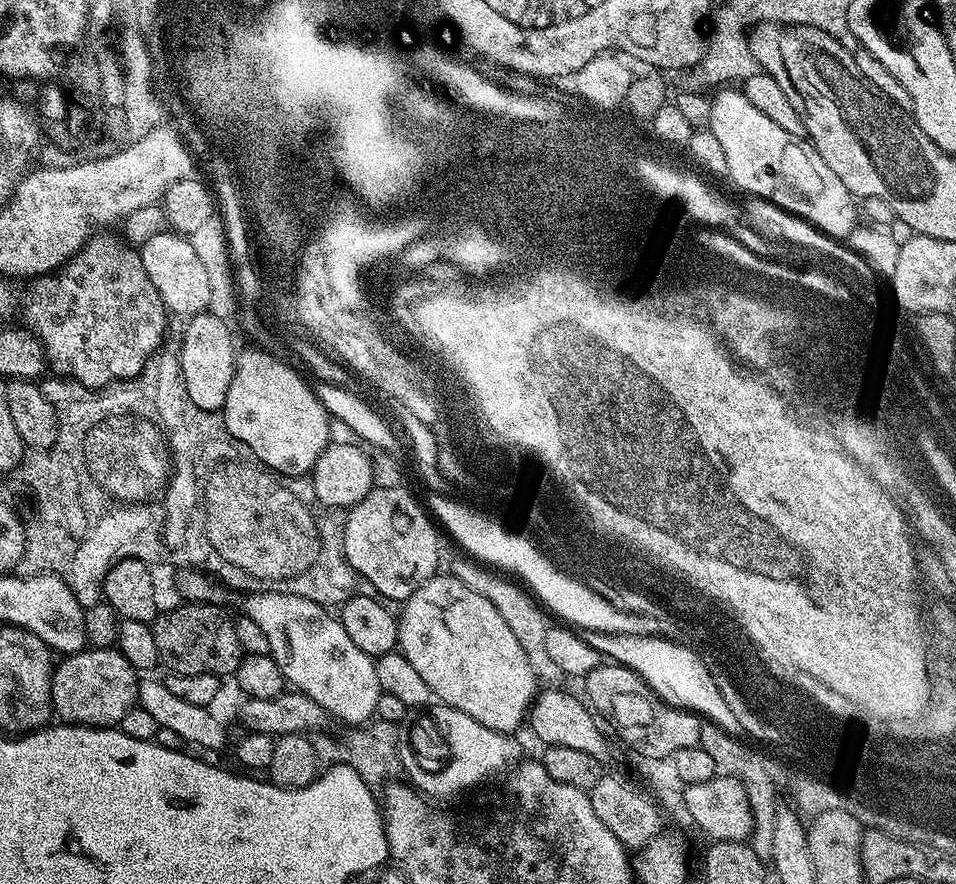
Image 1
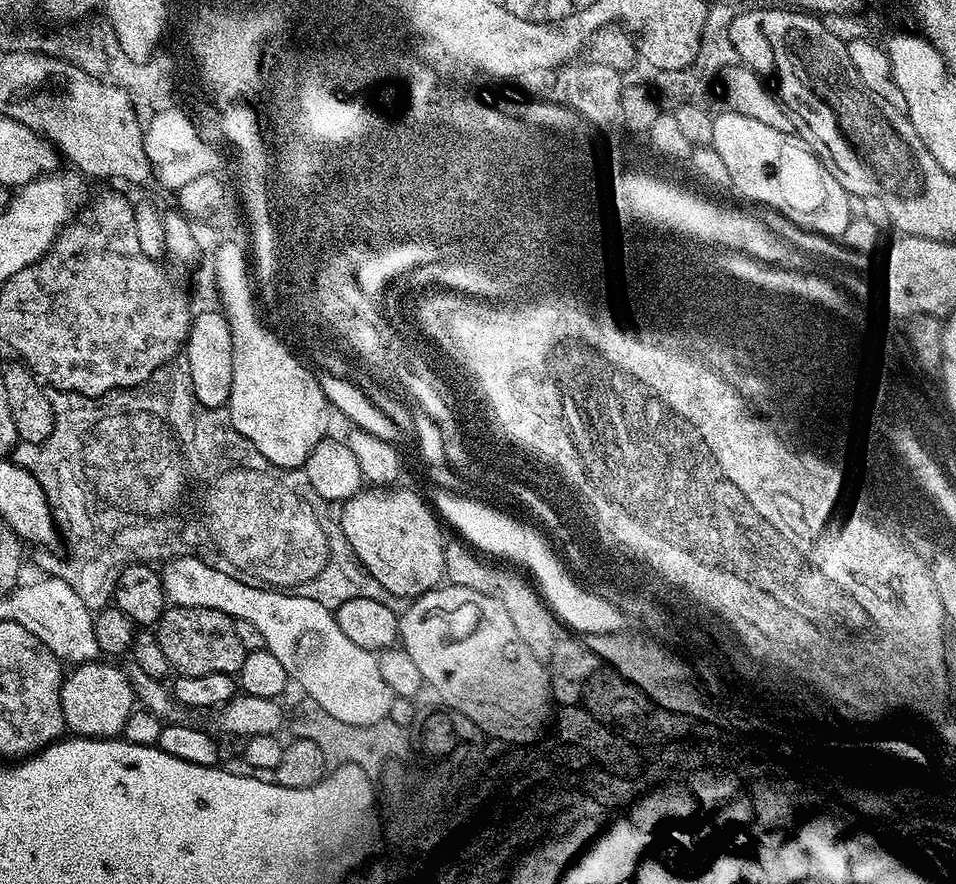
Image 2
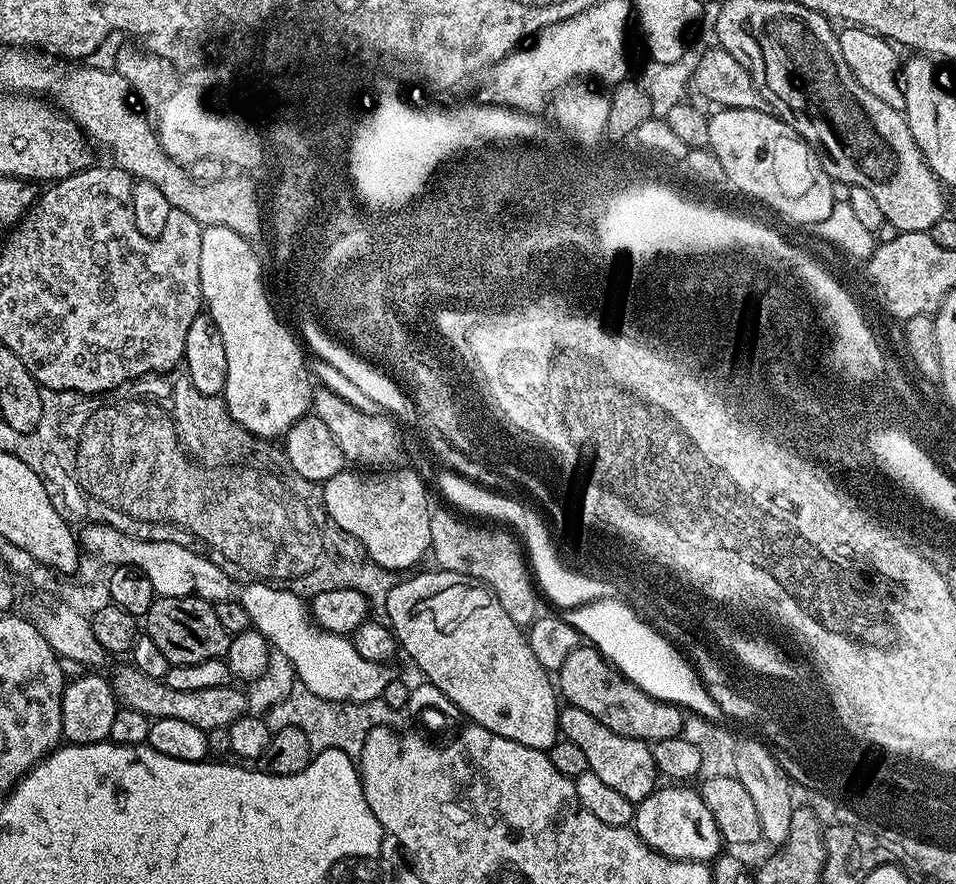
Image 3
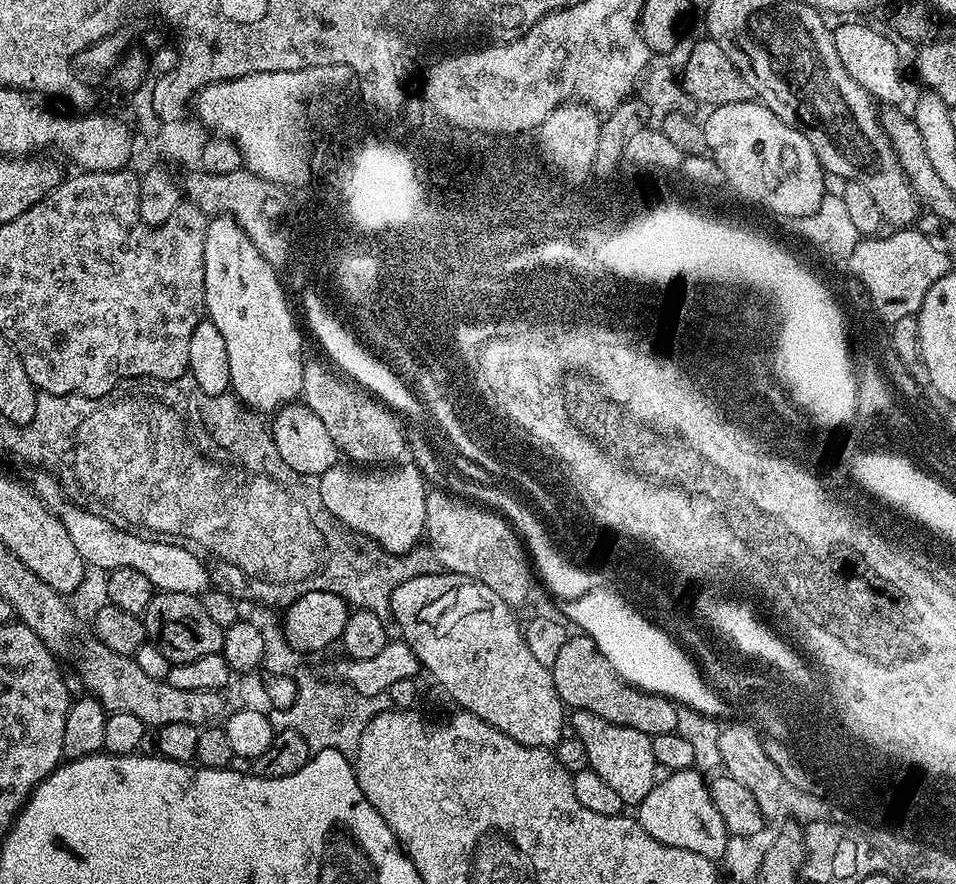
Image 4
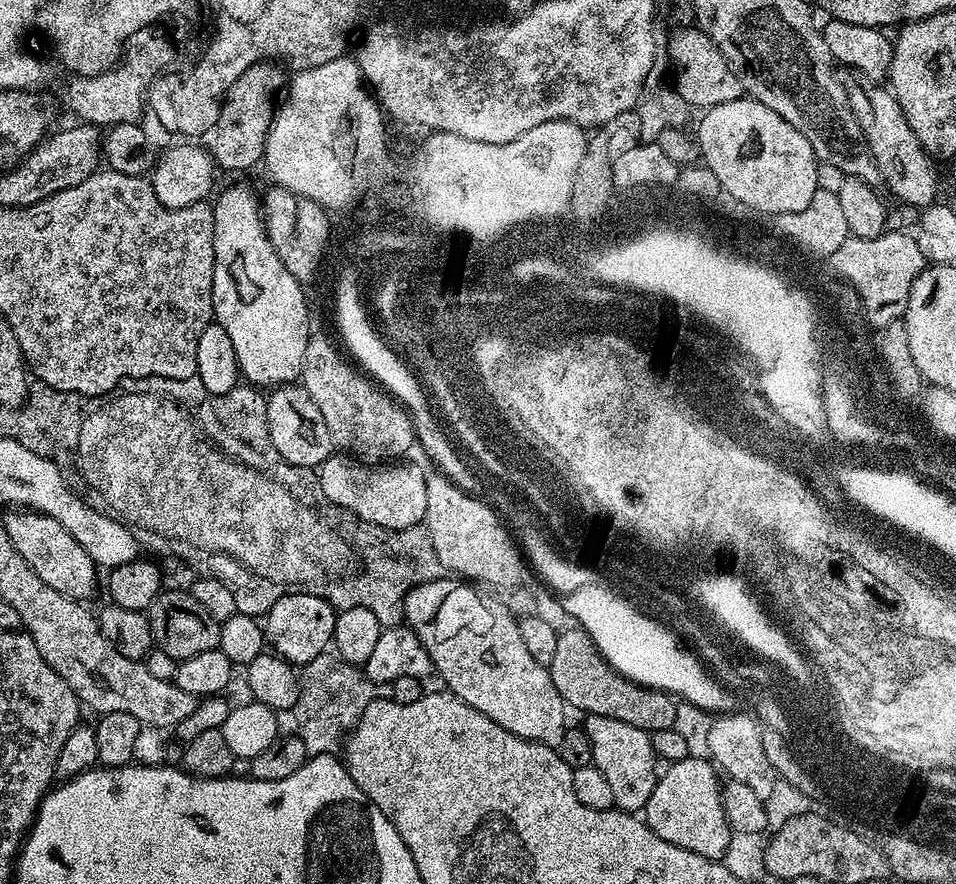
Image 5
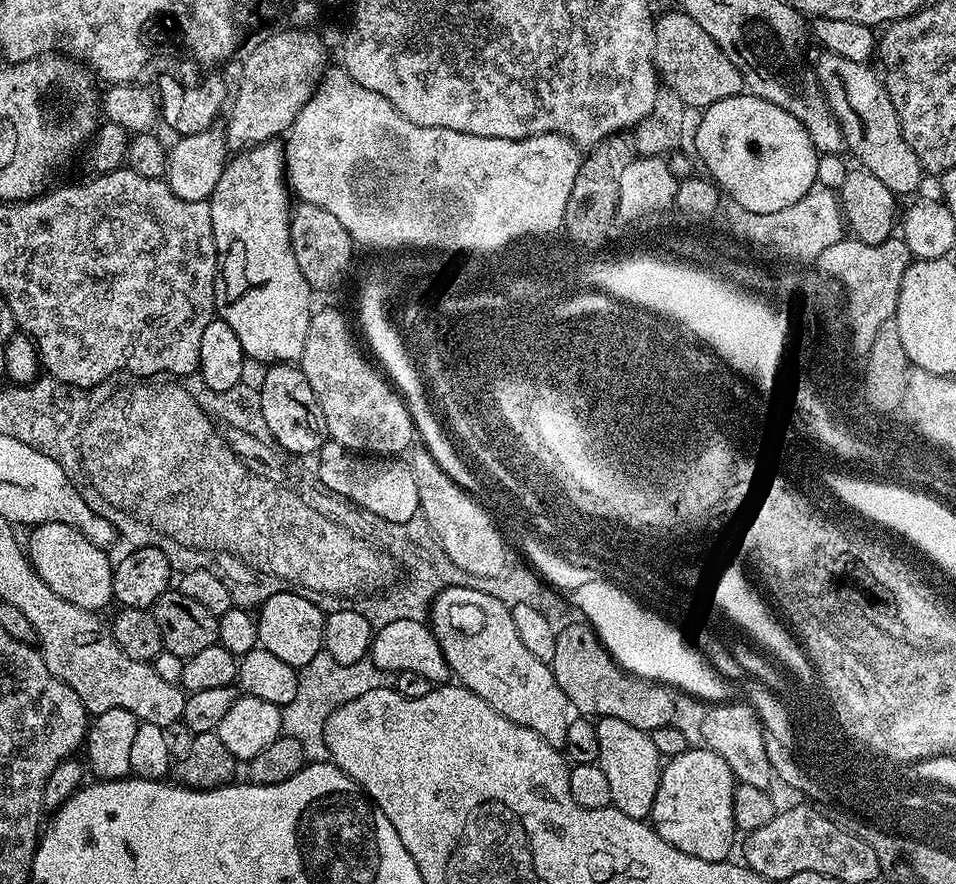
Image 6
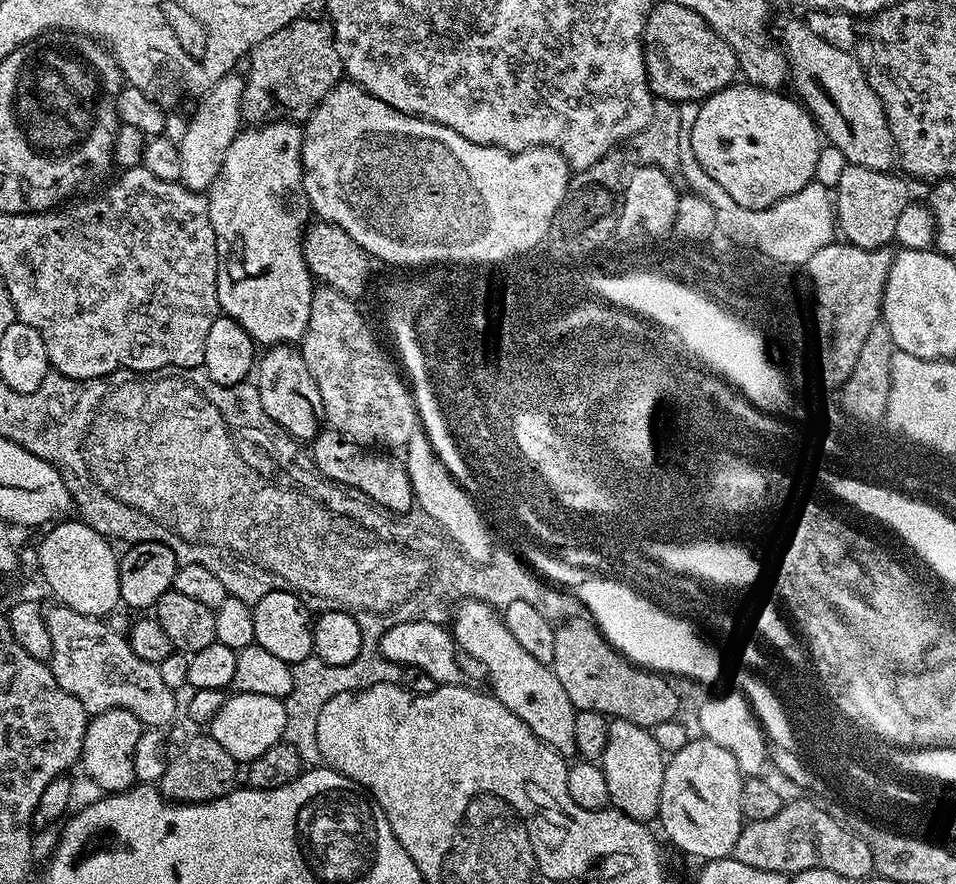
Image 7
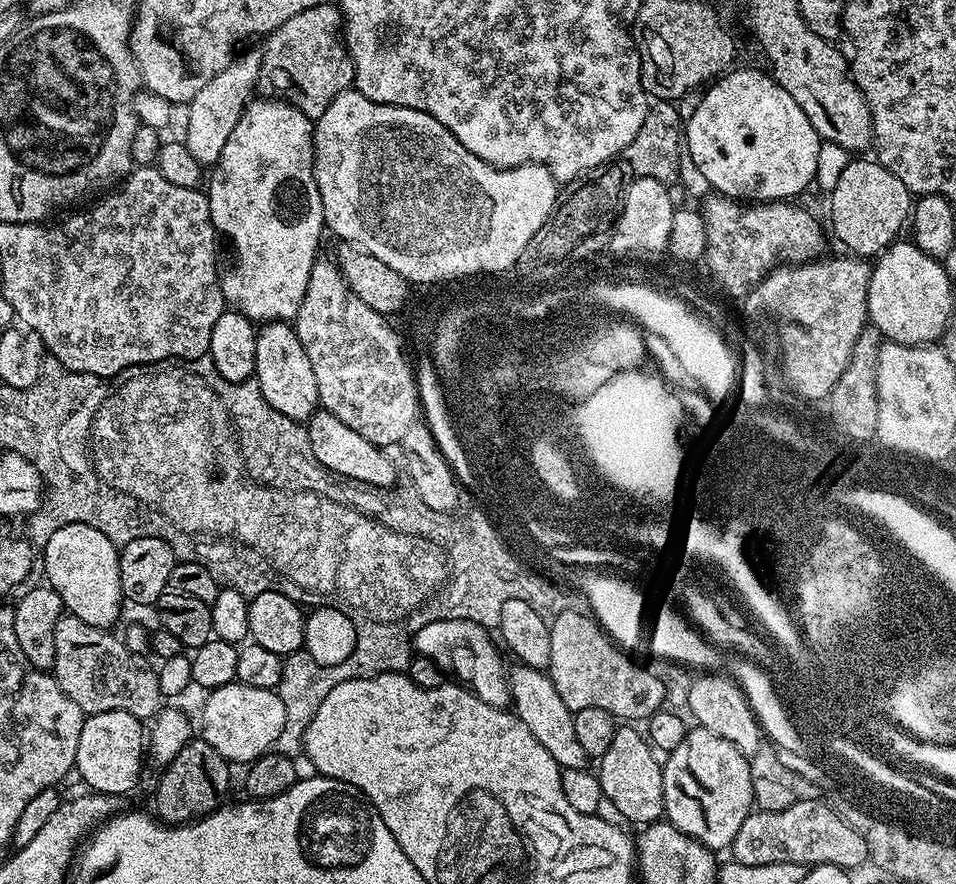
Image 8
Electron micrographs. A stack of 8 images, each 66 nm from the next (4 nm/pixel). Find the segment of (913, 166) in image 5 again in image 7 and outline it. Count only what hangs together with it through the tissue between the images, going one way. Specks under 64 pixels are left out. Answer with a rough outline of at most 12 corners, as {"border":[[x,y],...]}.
{"border":[[788,16],[778,43],[820,135],[854,166],[897,159],[855,55]]}

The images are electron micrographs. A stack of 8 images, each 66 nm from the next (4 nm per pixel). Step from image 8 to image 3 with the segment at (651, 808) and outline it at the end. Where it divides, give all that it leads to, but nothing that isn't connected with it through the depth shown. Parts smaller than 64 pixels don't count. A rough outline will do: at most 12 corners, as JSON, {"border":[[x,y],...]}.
{"border":[[561,707],[560,734],[606,786],[641,804],[658,788],[649,741]]}

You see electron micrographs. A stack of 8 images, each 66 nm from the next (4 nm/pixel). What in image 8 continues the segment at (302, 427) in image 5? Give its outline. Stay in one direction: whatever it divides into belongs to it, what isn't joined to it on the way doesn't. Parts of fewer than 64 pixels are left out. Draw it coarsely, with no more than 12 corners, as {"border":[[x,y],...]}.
{"border":[[291,323],[256,338],[262,398],[306,422],[320,408],[310,358]]}

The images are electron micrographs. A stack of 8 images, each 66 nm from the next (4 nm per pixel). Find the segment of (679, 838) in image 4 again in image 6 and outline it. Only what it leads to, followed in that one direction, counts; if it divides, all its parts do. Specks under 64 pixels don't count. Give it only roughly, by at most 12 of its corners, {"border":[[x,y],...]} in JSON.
{"border":[[707,746],[661,769],[650,822],[723,863],[738,834],[736,779]]}

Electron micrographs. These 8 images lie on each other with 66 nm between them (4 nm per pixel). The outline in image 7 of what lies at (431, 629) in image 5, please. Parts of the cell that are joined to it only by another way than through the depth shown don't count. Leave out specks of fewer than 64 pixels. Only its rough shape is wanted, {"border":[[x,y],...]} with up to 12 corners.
{"border":[[462,600],[451,639],[491,695],[543,744],[575,757],[574,718],[551,667],[503,615]]}

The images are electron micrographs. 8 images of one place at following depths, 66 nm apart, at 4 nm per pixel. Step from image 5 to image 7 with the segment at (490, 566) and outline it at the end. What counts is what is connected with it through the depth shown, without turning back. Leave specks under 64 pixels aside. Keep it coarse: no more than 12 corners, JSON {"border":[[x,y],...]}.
{"border":[[423,430],[402,449],[415,507],[467,558],[494,546],[485,513]]}

